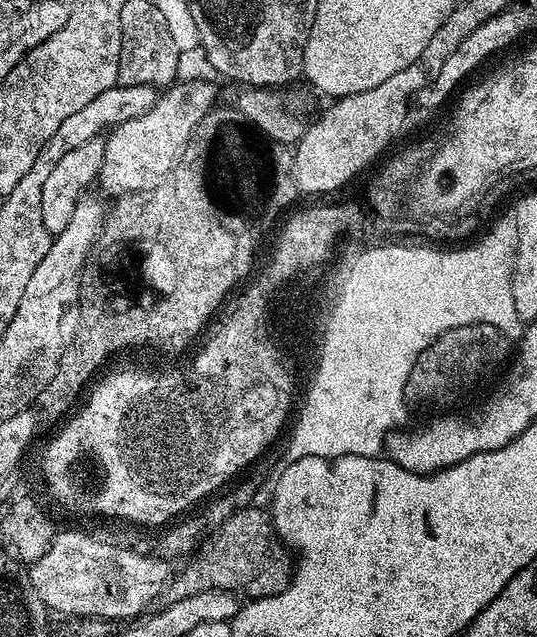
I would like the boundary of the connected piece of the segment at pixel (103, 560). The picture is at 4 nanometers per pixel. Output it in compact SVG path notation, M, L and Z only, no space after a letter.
M72 535L60 538L52 555L46 556L27 581L50 612L106 621L133 621L156 595L158 598L162 594L170 578L164 561L140 559L109 545L105 539Z

